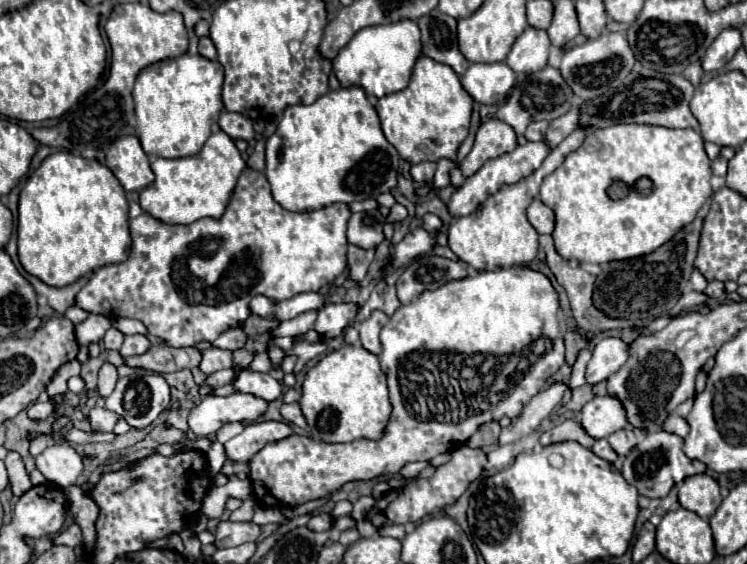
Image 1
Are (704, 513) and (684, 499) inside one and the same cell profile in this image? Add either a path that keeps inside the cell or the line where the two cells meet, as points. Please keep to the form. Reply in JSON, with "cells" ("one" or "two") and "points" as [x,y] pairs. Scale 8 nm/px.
{"cells":"one","points":[[694,506]]}

